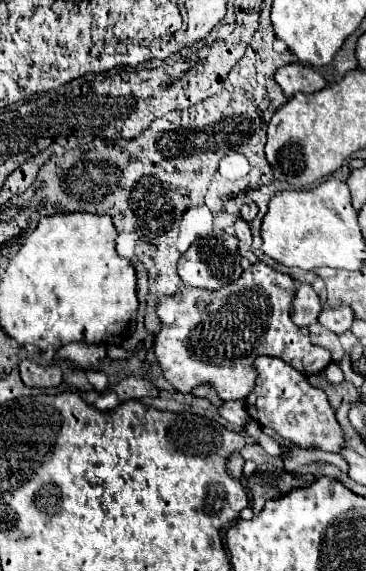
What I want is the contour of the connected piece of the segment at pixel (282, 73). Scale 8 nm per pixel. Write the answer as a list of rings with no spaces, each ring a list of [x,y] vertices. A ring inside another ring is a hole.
[[[292,63],[286,67],[280,67],[274,73],[274,81],[282,87],[286,97],[292,97],[294,93],[316,93],[326,87],[326,79],[316,73],[312,67],[306,67],[302,63]]]

